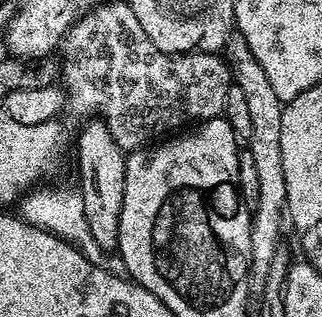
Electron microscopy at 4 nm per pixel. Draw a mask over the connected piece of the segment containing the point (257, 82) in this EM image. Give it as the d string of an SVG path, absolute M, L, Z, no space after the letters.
M235 29L231 32L228 37L228 41L226 42L226 46L224 48L224 59L228 64L231 72L232 72L232 83L233 86L236 86L244 92L244 97L248 100L248 114L250 119L252 120L252 133L250 134L250 138L248 140L248 150L252 153L252 161L256 164L256 177L260 184L260 193L256 197L256 205L252 208L252 214L250 216L250 276L248 277L248 285L250 286L250 294L251 296L258 297L261 296L262 291L266 288L266 282L268 281L268 265L272 261L272 257L274 256L274 252L279 250L280 243L278 243L278 234L282 231L282 219L284 223L284 216L287 214L286 210L286 186L284 185L284 165L280 161L280 117L282 116L283 102L282 100L276 97L276 93L272 90L272 84L268 82L268 77L264 73L264 69L260 69L260 61L256 61L256 57L252 57L252 49L248 49L248 41L244 41L244 37L241 33Z

